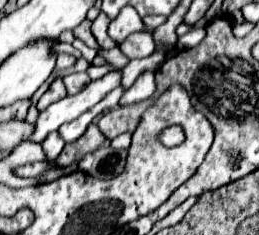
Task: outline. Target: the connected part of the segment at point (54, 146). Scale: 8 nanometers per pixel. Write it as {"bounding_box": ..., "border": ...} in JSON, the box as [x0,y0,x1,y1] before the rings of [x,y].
{"bounding_box":[42,133,64,161],"border":[[[60,133],[48,135],[48,139],[46,139],[46,143],[42,143],[42,147],[44,147],[44,151],[46,151],[48,161],[52,161],[52,159],[56,159],[56,157],[60,155],[60,151],[62,151],[62,147],[64,147],[64,139],[60,137]]]}

